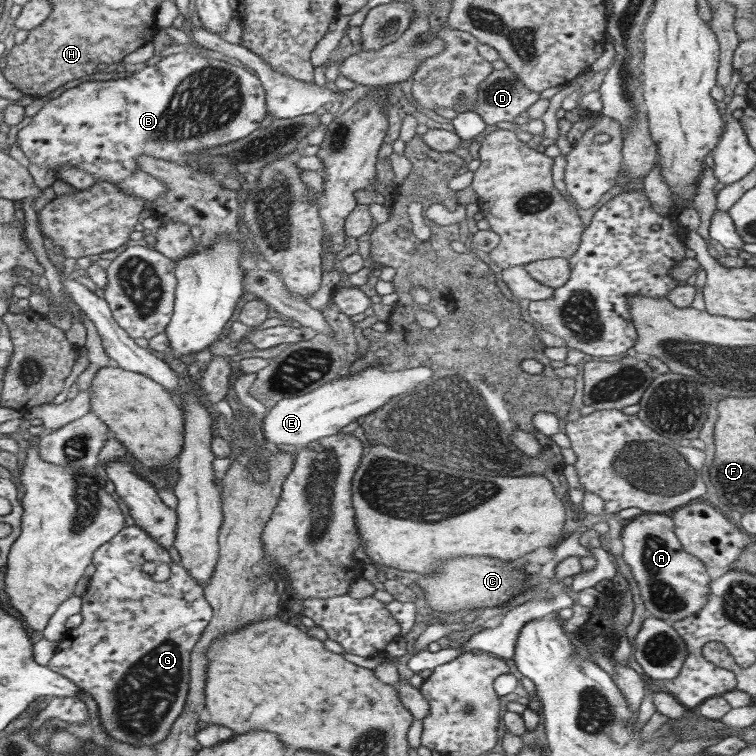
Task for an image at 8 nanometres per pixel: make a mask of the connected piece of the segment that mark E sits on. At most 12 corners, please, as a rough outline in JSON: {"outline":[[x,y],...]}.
{"outline":[[364,368],[282,399],[264,440],[299,449],[336,434],[428,368]]}

